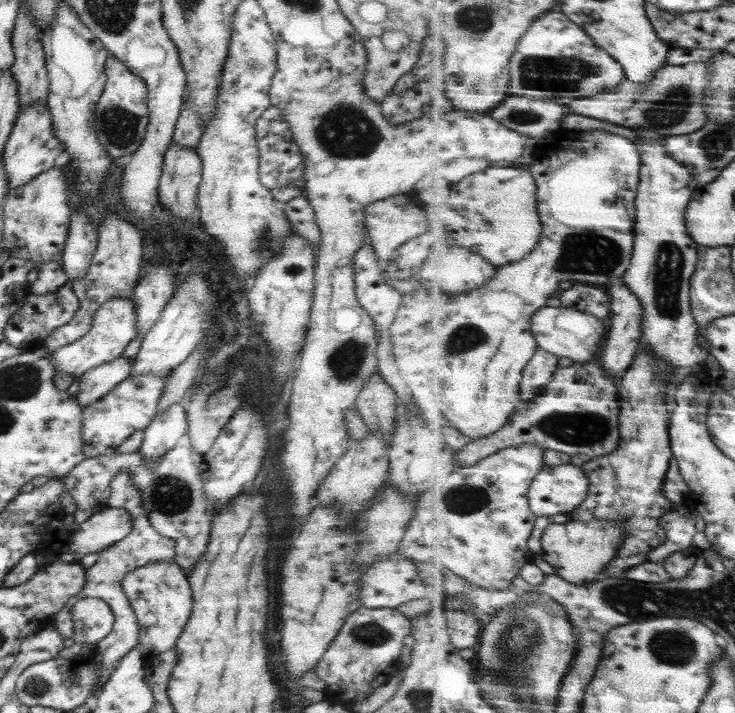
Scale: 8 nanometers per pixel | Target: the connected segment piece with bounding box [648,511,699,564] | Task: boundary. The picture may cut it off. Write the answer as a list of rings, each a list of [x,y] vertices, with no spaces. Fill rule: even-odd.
[[[670,511],[660,519],[660,524],[666,529],[668,538],[664,544],[649,552],[650,561],[664,564],[669,556],[677,552],[693,550],[692,542],[699,531],[695,519]]]

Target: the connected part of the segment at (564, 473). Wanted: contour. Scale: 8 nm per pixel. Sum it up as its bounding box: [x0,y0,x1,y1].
[529,463,590,516]

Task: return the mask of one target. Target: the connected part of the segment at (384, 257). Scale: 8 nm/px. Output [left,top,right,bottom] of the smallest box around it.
[364,196,428,268]

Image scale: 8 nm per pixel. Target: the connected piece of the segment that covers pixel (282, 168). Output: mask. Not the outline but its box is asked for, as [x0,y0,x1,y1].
[255,105,305,191]

